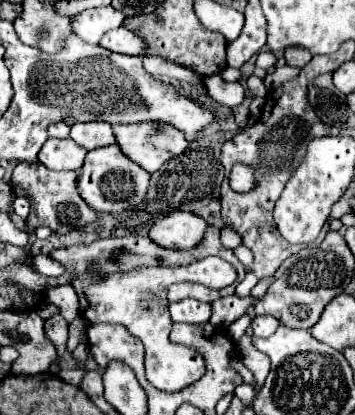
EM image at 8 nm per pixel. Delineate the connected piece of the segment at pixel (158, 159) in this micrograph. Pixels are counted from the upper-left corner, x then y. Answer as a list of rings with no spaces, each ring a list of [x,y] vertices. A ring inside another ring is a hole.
[[[136,122],[112,126],[116,142],[124,156],[142,166],[146,172],[156,172],[166,160],[186,150],[186,136],[164,122]]]

